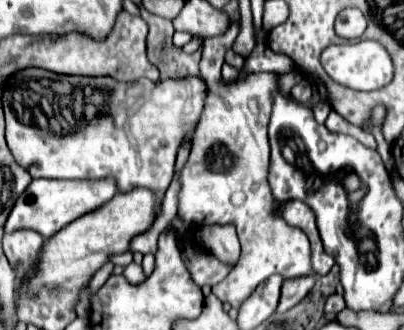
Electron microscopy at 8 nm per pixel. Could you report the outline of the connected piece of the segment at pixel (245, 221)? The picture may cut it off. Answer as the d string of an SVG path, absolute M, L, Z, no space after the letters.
M239 20L231 24L229 38L203 40L201 76L209 86L207 106L193 132L193 148L179 172L179 218L187 224L211 226L233 224L241 240L241 258L219 286L213 288L221 302L229 302L239 308L241 302L271 274L279 274L285 280L311 276L311 246L307 234L289 226L283 218L273 214L273 196L267 184L269 142L267 124L273 108L275 92L287 96L287 100L299 104L289 92L281 90L277 74L251 74L239 82L225 82L221 78L221 66L225 52L235 42L241 30Z

